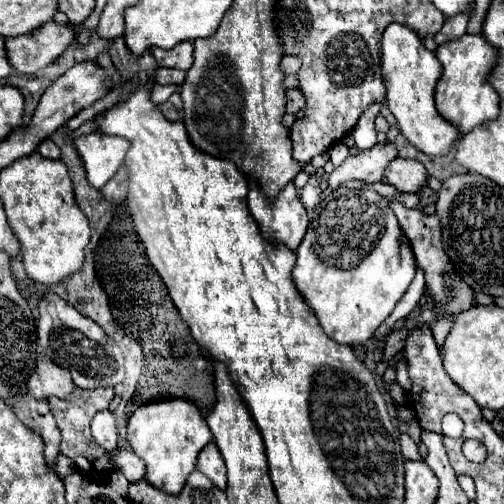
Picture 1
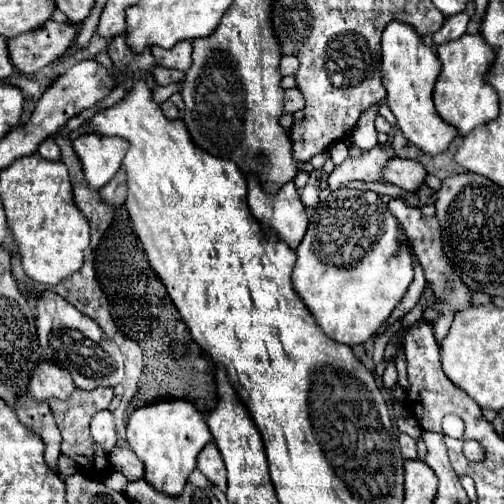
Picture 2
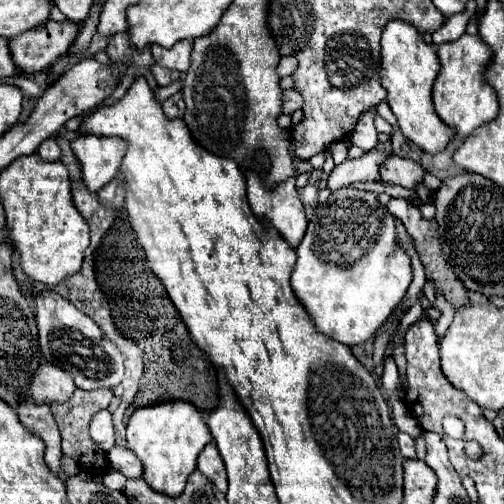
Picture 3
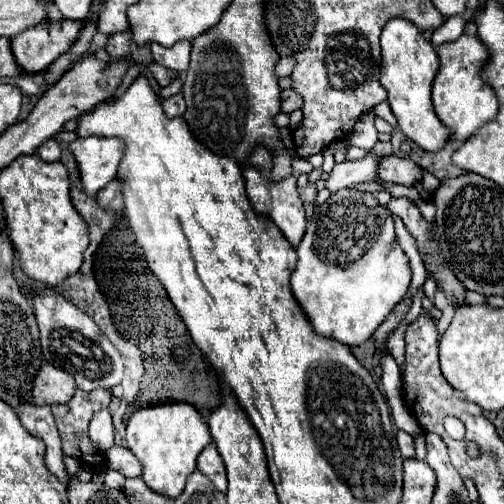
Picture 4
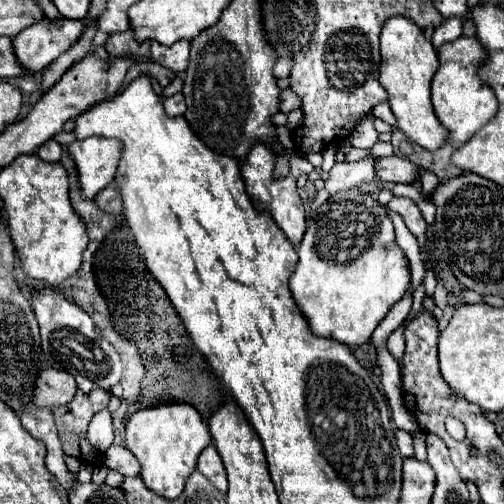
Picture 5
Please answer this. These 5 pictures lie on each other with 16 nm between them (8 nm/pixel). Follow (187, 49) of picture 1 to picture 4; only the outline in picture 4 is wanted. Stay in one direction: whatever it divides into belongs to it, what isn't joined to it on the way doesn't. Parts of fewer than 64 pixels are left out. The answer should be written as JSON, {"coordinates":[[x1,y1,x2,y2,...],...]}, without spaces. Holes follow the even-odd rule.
{"coordinates":[[188,40,176,42,172,48,164,48,160,44,152,44,152,58,156,64,176,70,176,72,186,72,190,64,190,48,192,44]]}

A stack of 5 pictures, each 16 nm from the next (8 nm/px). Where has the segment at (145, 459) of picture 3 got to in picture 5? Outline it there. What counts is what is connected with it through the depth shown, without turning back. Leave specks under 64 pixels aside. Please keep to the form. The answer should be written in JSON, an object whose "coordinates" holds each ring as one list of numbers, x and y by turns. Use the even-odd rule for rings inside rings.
{"coordinates":[[162,404,138,410,126,422,126,448,136,454,142,466,142,480,152,492,164,498,178,498,186,478,196,470,198,454,212,444,212,436,202,416,190,404]]}

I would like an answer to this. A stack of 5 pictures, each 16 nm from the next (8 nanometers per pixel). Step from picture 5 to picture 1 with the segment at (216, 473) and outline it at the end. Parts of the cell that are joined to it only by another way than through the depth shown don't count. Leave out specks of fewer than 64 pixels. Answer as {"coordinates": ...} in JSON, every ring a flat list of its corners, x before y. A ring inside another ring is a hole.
{"coordinates":[[214,442,204,446,202,452,198,454,198,470,204,476,208,476,220,490,226,490,226,466,224,466,224,458]]}

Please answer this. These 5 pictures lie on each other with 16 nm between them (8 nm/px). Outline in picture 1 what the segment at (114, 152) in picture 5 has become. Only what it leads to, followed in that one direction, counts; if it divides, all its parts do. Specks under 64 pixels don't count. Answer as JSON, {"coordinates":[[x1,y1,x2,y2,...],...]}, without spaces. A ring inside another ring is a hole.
{"coordinates":[[92,132,76,138,76,150,80,152,88,182,94,188,102,188,122,166,130,142,120,136,108,136,104,132]]}

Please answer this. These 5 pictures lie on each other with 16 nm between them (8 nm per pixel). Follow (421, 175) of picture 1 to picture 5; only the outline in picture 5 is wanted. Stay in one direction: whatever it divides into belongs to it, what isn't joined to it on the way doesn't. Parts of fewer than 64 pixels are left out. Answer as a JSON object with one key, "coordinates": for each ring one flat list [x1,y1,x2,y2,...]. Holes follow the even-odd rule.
{"coordinates":[[390,156,390,158,380,158,376,162,376,176,380,182,412,184,416,178,420,178,420,168,412,164,408,158]]}

